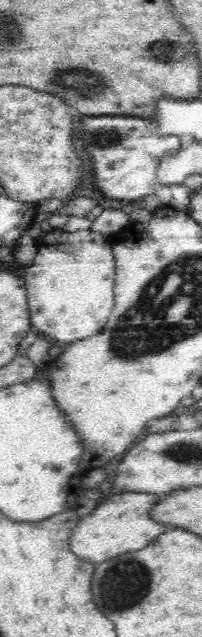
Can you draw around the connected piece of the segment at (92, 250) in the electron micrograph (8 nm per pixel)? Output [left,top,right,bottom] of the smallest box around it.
[21,230,114,346]

